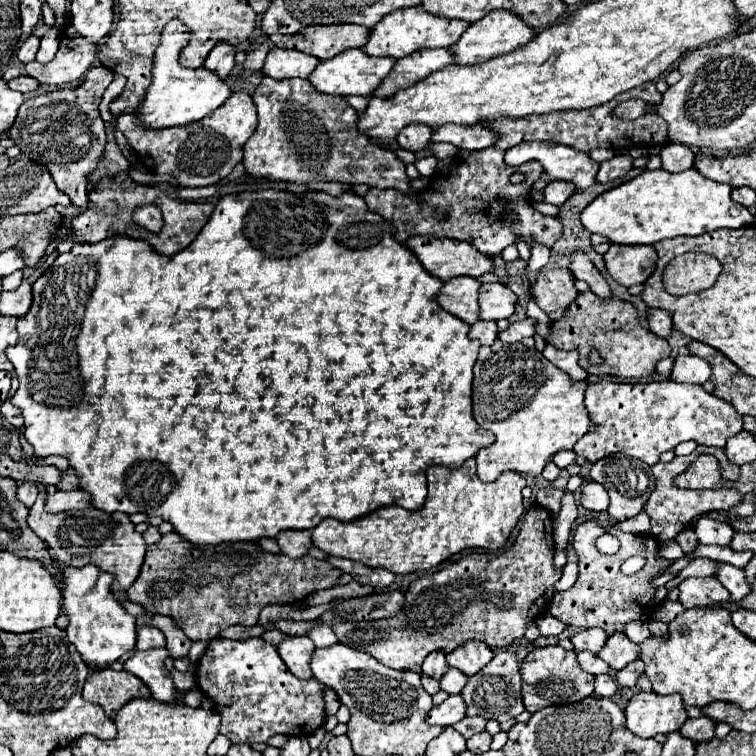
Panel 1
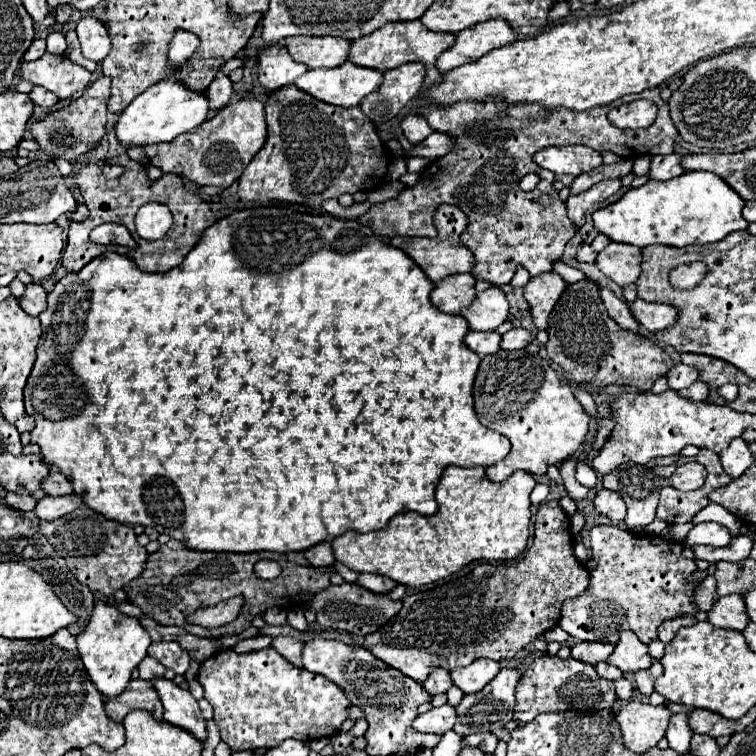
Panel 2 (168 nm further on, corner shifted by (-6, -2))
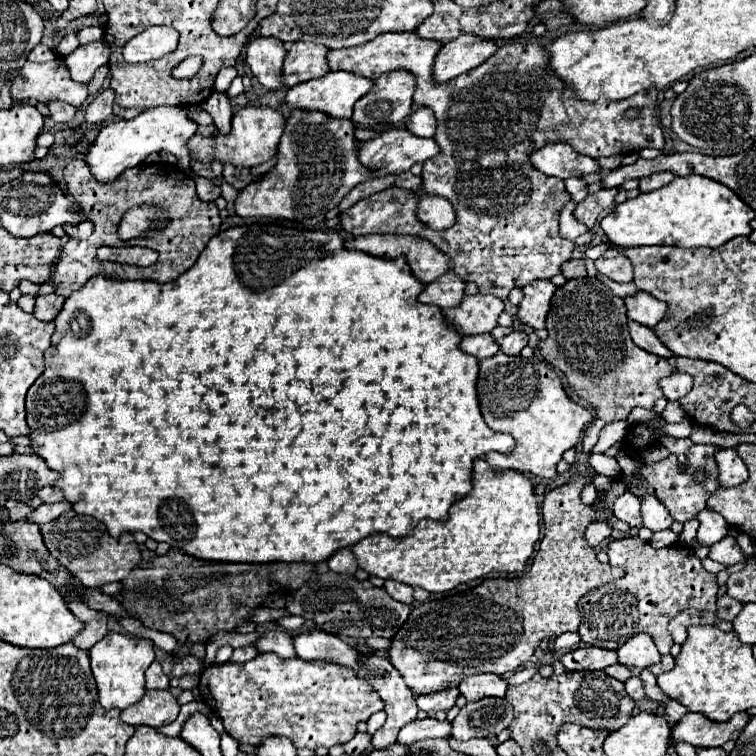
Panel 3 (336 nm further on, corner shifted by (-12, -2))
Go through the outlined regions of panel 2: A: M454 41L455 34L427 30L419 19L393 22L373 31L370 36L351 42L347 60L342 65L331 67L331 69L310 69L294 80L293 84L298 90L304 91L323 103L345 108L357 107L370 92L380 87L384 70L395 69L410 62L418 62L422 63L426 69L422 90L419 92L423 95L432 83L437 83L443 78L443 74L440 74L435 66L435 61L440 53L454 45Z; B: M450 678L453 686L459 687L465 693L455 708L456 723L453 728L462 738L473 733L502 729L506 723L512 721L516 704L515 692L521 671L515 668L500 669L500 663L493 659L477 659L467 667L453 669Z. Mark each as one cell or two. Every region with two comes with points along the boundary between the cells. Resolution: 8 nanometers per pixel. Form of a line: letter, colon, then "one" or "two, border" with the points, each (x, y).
A: two, border (347, 60), (362, 67), (367, 66), (382, 72)
B: two, border (501, 670), (480, 690), (465, 694)

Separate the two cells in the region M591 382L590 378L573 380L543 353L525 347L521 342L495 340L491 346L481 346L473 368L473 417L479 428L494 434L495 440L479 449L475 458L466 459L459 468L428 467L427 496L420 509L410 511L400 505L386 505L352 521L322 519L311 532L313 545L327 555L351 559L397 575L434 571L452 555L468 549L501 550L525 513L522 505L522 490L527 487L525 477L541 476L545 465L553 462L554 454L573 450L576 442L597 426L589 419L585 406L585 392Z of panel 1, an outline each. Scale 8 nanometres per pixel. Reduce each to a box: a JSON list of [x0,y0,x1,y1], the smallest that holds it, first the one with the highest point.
[[473,340,597,482],[311,458,527,575]]

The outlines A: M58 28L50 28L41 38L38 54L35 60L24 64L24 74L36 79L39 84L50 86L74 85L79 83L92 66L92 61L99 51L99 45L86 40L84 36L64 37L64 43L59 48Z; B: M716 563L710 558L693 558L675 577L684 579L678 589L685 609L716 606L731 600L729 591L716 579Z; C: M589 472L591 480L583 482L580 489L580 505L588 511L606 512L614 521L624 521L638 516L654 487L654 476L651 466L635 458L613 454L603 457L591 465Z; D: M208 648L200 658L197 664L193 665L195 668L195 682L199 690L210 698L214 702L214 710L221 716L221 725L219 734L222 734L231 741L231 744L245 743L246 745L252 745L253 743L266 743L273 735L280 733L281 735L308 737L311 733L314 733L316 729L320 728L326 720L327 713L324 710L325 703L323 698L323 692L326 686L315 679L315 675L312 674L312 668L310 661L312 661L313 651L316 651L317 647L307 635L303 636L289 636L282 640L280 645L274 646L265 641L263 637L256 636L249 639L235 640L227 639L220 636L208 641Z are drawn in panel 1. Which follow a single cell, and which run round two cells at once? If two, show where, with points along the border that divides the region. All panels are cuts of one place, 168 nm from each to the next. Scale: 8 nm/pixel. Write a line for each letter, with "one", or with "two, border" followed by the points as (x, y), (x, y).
A: two, border (58, 49), (48, 62), (41, 63), (34, 60)
B: two, border (714, 576), (688, 576), (684, 579)
C: two, border (591, 480), (597, 481), (607, 493), (608, 503), (606, 511)
D: two, border (277, 646), (277, 652), (281, 660), (294, 675), (301, 679), (314, 679)

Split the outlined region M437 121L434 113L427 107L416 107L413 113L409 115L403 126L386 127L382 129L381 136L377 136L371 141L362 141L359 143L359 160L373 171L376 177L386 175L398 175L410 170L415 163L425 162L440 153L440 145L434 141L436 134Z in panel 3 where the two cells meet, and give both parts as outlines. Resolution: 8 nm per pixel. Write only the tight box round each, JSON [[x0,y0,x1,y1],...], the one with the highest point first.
[[403,107,437,138],[359,126,440,177]]

